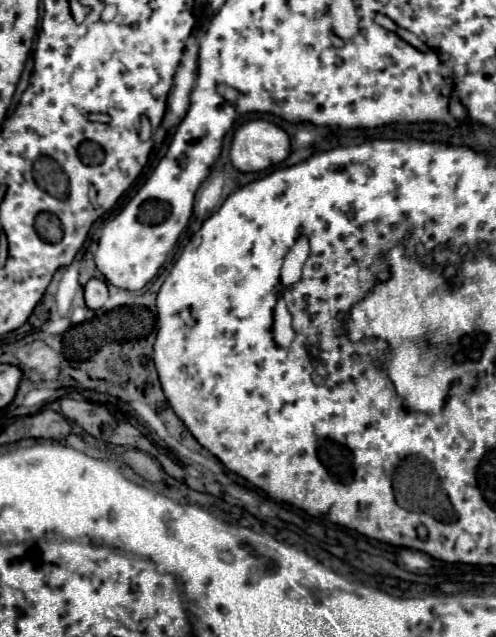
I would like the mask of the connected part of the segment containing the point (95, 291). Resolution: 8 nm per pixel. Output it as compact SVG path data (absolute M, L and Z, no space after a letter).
M98 278L88 280L88 284L84 288L84 298L86 298L88 308L92 308L92 310L102 308L104 302L108 300L108 284L98 280Z

